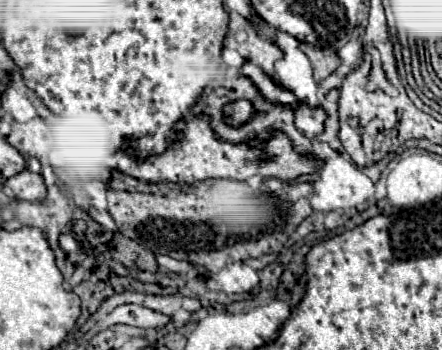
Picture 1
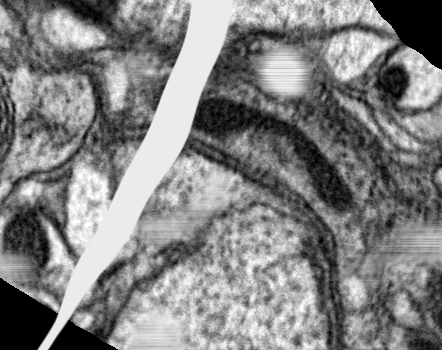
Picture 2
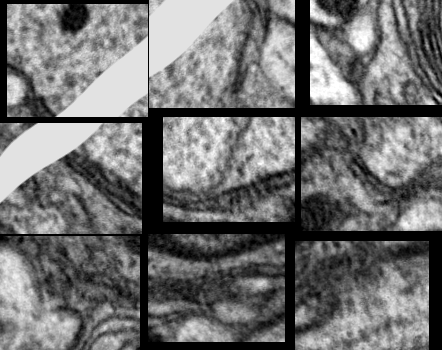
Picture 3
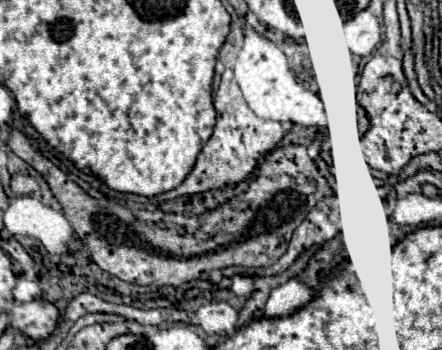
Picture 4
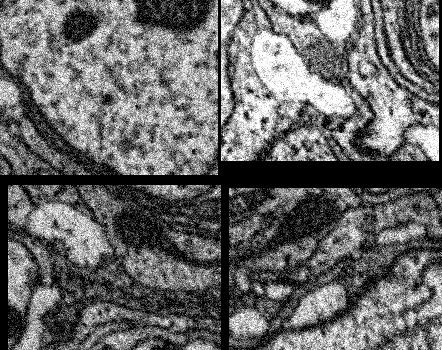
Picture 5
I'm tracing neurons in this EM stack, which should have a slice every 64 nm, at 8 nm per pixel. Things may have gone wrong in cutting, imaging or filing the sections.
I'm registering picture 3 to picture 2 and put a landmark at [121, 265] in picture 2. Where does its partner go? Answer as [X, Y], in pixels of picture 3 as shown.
[264, 37]

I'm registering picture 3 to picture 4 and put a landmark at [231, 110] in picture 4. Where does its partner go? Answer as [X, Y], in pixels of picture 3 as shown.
[257, 100]

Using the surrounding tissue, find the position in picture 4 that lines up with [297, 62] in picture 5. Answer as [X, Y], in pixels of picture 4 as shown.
[282, 80]

